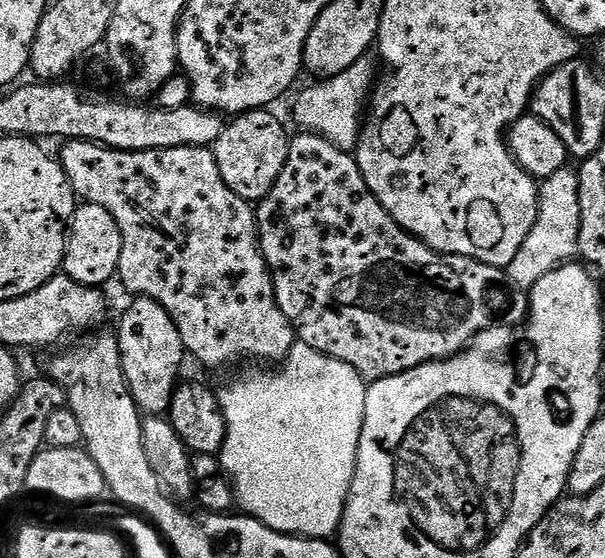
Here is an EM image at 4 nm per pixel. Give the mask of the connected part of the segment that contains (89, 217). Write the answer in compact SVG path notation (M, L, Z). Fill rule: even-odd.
M83 203L76 208L67 230L67 250L63 256L62 272L77 283L92 287L106 286L111 276L120 272L123 264L123 227L105 207Z

